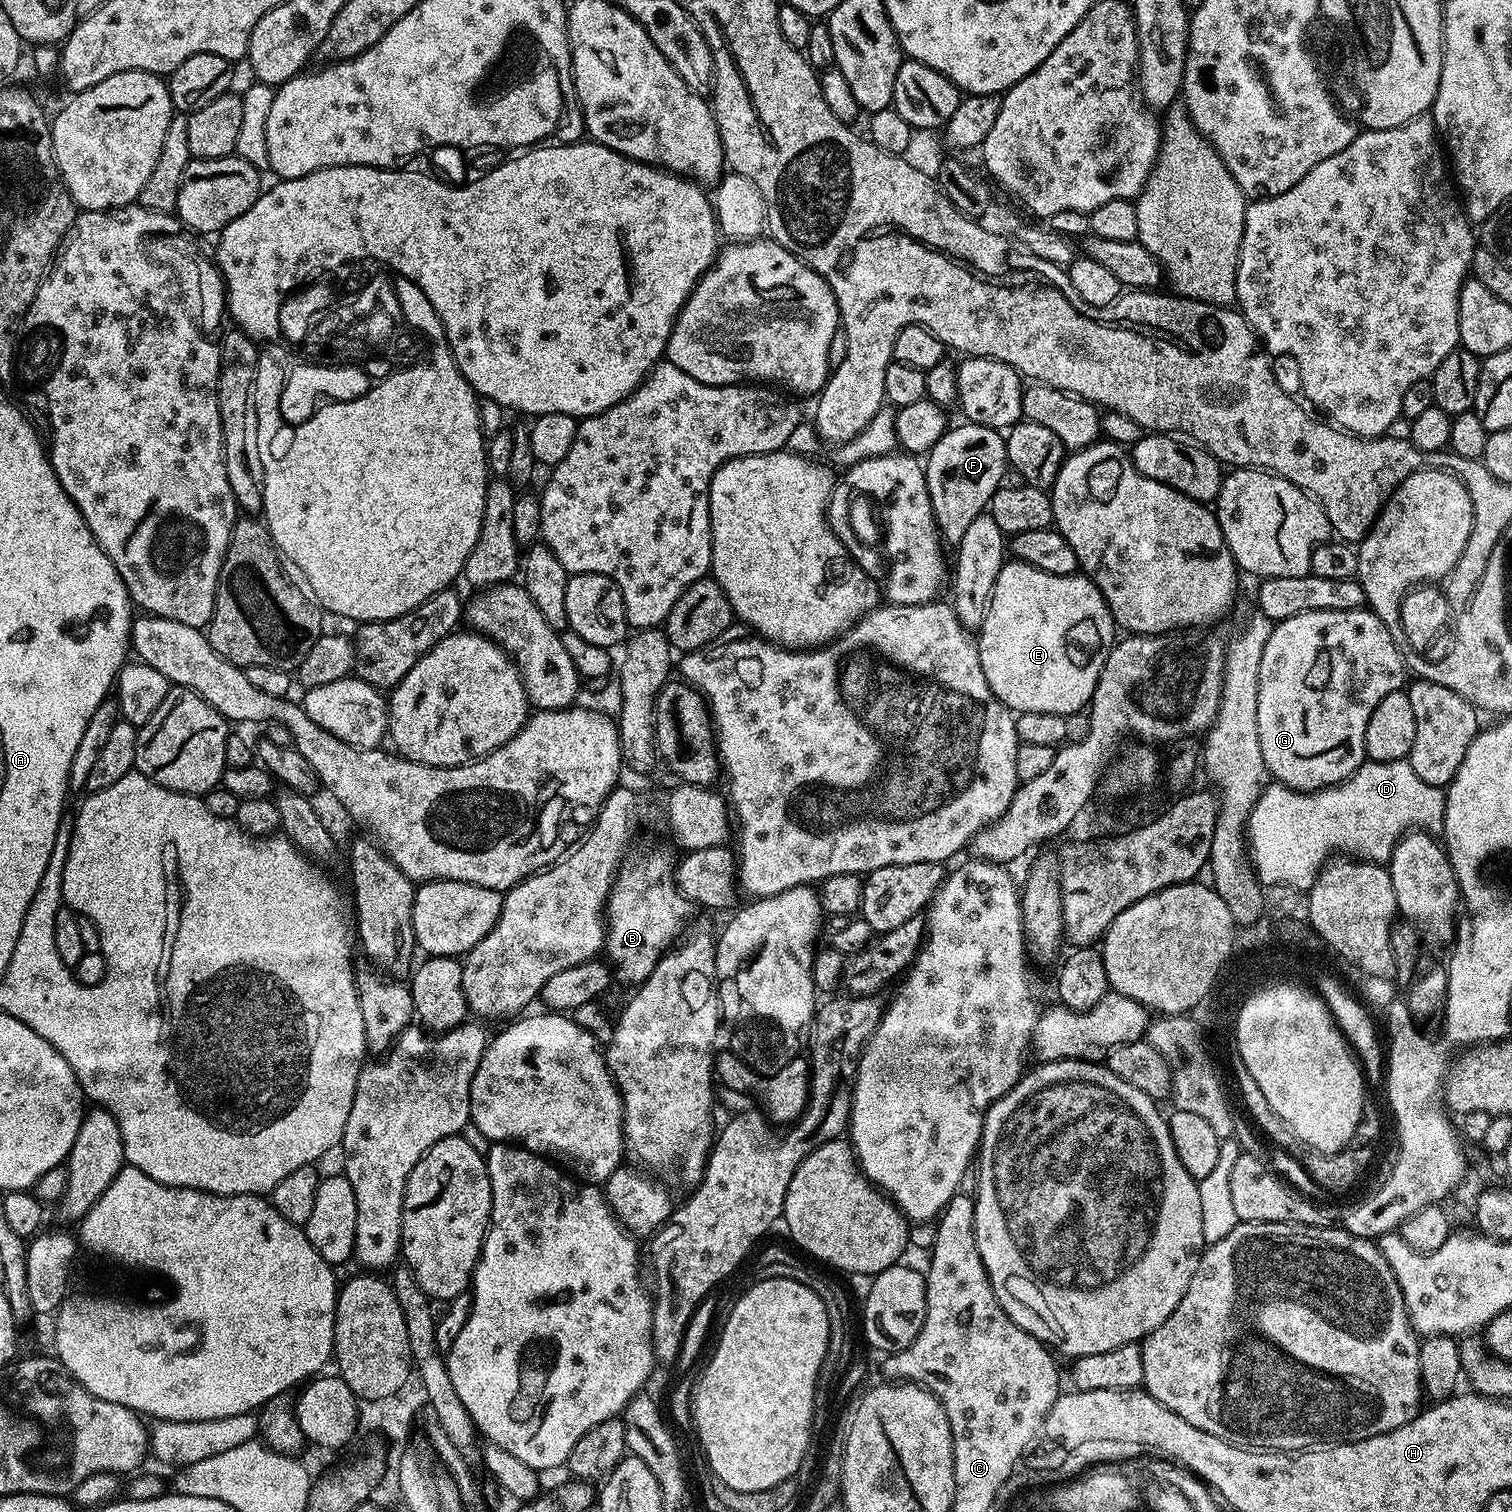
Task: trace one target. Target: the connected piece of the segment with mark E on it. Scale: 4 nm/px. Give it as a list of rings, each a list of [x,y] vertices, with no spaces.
[[[1005,562],[992,587],[992,597],[984,611],[984,624],[978,629],[982,670],[990,690],[1013,713],[1072,718],[1079,708],[1089,707],[1116,632],[1118,625],[1104,601],[1104,595],[1087,576],[1052,576],[1027,562]]]

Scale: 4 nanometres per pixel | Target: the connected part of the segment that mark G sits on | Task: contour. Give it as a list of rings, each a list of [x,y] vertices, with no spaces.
[[[1349,610],[1346,612],[1303,612],[1294,618],[1286,618],[1279,621],[1273,627],[1262,650],[1260,673],[1258,674],[1258,696],[1257,696],[1257,728],[1260,739],[1262,758],[1273,781],[1279,782],[1301,792],[1315,792],[1329,787],[1328,764],[1348,764],[1352,760],[1352,732],[1363,734],[1370,722],[1370,714],[1386,698],[1386,694],[1399,692],[1405,687],[1406,669],[1398,650],[1394,646],[1394,638],[1384,623],[1381,622],[1371,610]]]

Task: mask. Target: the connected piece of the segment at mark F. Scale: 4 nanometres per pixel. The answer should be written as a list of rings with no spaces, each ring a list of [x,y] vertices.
[[[967,422],[961,425],[953,432],[952,429],[945,431],[944,437],[926,456],[928,493],[936,527],[952,546],[960,543],[962,534],[966,534],[966,526],[991,505],[993,494],[1005,483],[1004,471],[1010,468],[1008,445],[997,429]]]

